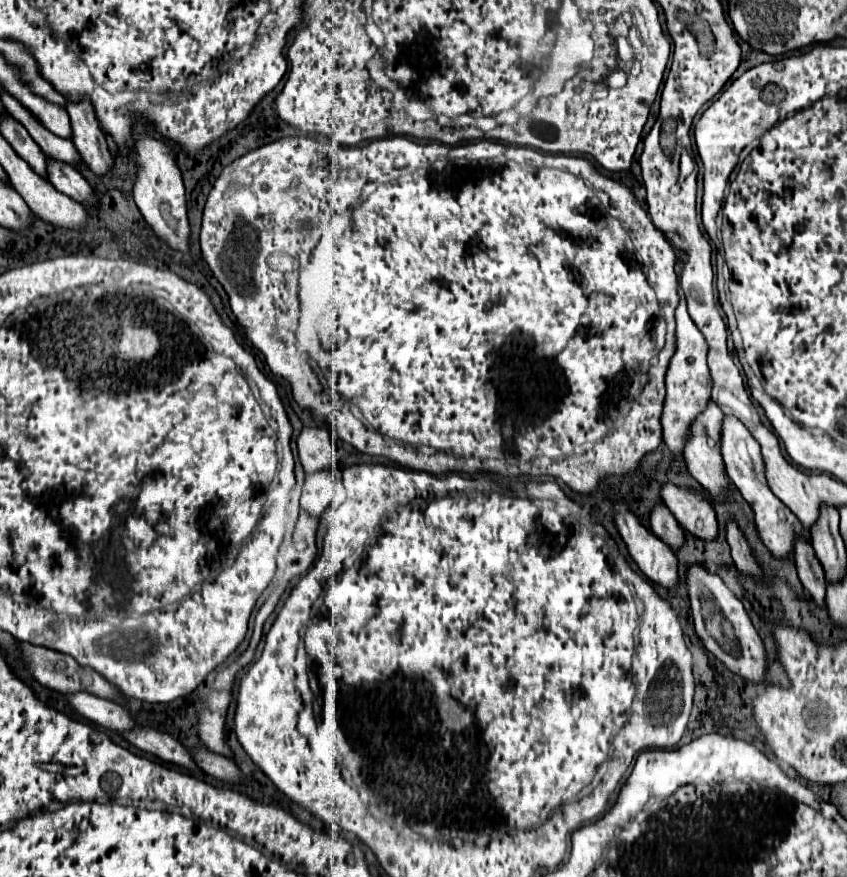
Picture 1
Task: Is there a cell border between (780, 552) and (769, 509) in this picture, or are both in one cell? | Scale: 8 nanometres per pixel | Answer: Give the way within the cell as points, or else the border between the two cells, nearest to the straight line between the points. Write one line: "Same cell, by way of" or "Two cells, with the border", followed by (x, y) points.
Same cell, by way of (769, 531)

